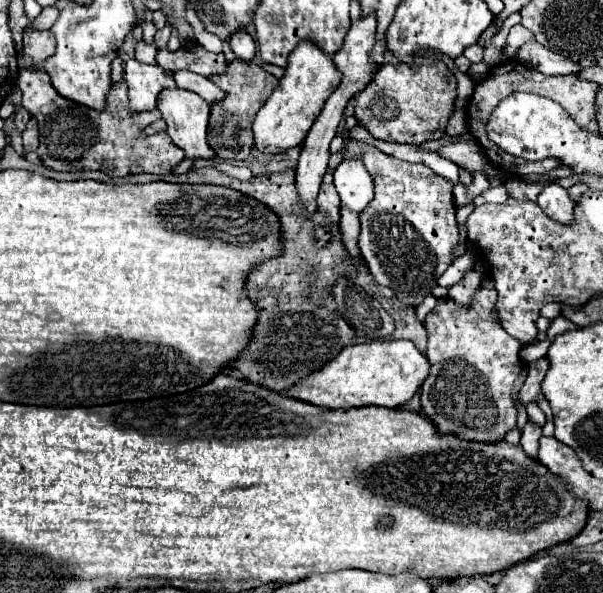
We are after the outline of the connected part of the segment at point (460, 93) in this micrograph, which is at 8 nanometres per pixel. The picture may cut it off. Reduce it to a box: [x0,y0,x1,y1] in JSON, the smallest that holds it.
[439,55,475,109]

